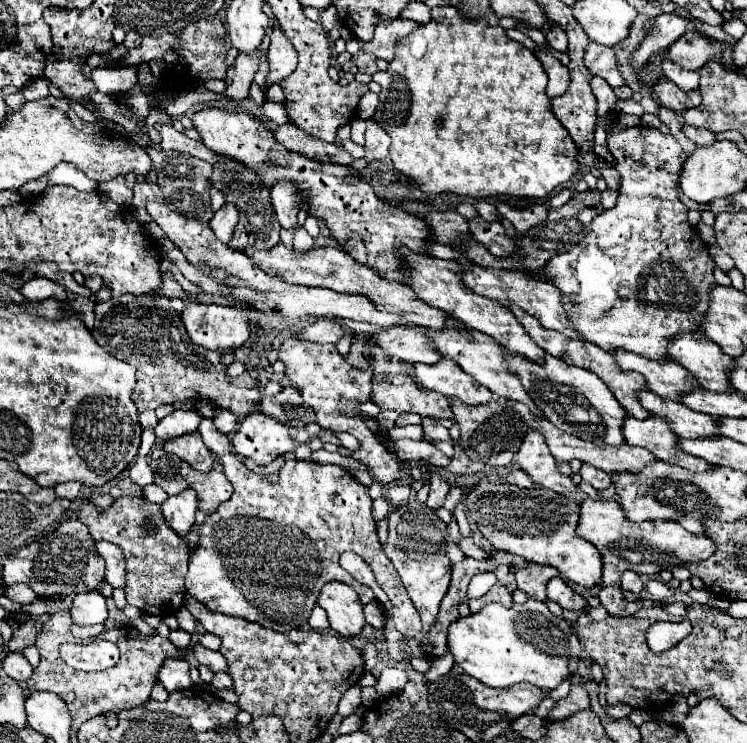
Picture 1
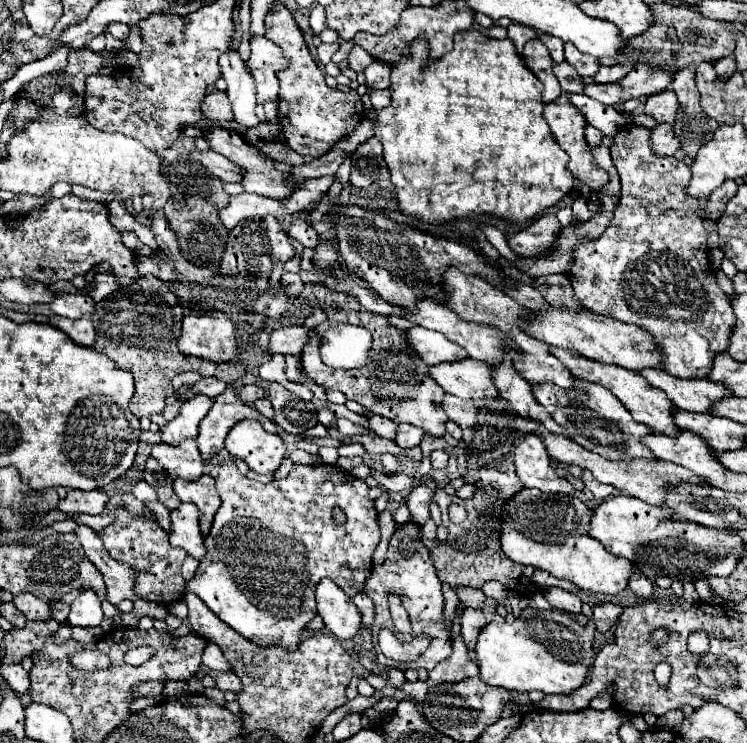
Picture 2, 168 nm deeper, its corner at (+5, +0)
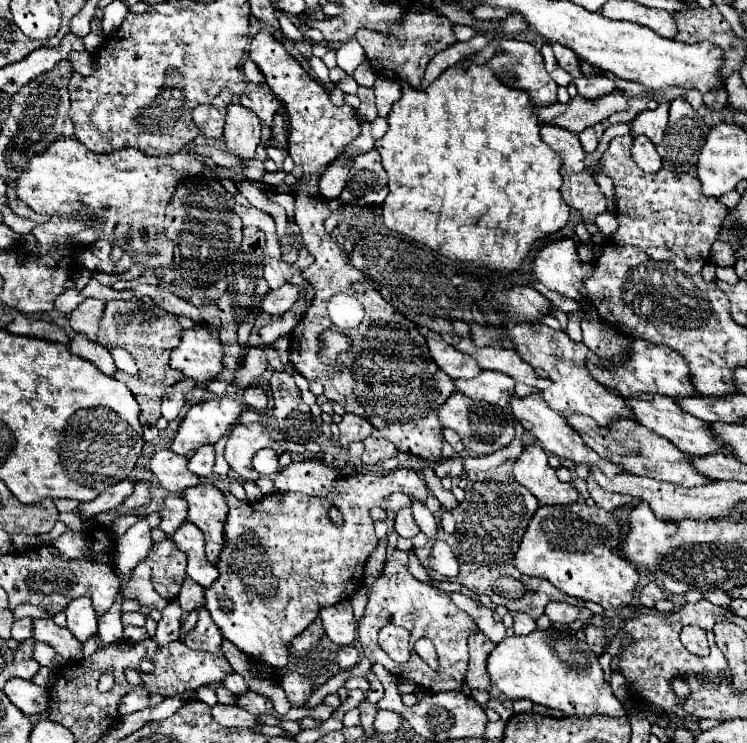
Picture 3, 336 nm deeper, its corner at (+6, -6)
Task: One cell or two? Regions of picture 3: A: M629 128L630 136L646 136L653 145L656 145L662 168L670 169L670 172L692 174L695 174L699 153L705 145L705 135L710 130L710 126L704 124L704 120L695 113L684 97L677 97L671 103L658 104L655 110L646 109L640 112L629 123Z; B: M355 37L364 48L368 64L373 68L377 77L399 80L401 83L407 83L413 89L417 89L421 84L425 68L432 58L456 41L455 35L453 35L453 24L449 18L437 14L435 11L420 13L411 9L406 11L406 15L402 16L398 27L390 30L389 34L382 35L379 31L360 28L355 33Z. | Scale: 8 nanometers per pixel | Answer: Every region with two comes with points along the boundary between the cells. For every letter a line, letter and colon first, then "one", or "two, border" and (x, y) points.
A: two, border (670, 103), (663, 137), (657, 145)
B: one

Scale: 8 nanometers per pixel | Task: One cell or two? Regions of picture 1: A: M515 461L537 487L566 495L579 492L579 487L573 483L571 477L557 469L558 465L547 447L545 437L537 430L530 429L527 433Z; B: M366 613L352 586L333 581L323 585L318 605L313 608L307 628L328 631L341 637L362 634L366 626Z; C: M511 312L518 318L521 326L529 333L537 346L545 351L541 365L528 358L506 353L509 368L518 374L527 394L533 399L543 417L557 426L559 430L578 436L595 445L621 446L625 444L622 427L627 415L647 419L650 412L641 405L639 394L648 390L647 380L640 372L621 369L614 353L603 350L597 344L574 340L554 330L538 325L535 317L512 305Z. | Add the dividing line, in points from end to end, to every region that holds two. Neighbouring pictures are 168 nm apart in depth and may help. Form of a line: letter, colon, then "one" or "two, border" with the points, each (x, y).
A: one
B: two, border (318, 604), (326, 613), (330, 629)
C: two, border (546, 354), (549, 353), (572, 365), (584, 367), (592, 371), (608, 387), (628, 414)

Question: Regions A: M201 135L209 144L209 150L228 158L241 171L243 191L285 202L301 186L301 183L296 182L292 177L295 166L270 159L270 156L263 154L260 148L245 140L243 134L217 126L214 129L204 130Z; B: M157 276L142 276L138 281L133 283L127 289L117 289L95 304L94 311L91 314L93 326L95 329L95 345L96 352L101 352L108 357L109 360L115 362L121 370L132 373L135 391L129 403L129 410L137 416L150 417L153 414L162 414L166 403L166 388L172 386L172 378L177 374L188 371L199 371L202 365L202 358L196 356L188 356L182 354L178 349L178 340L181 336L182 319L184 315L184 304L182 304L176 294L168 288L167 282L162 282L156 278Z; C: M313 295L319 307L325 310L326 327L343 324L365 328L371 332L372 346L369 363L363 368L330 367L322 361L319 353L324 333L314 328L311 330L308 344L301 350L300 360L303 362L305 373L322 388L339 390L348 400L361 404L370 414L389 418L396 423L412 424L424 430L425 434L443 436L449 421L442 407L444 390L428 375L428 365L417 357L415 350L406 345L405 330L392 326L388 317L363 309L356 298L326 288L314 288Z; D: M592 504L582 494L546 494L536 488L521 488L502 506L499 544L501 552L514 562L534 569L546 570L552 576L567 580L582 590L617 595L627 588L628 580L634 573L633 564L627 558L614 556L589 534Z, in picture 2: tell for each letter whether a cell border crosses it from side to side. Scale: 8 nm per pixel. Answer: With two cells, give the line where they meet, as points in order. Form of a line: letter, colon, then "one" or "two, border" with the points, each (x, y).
A: one
B: one
C: one
D: one

